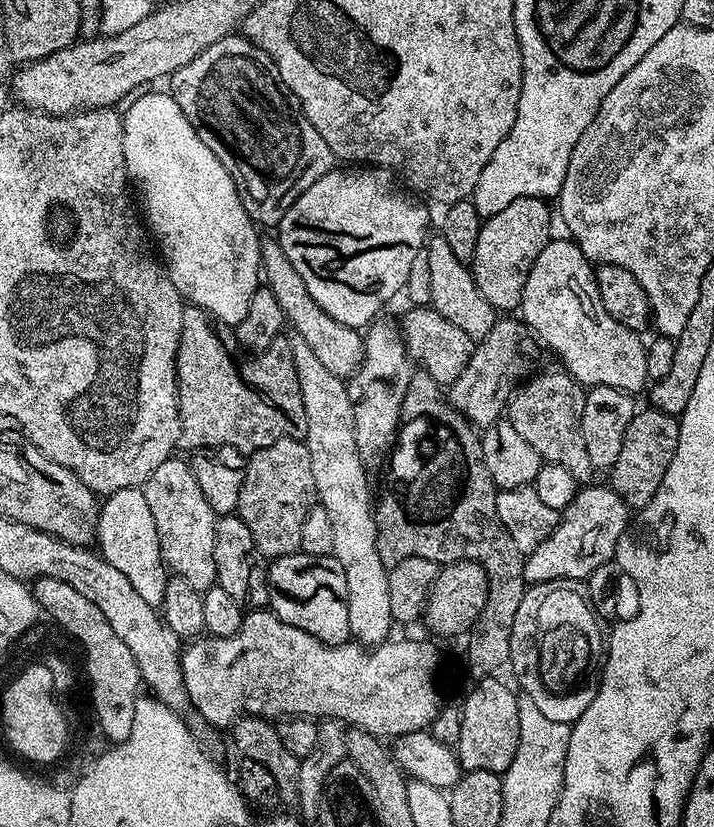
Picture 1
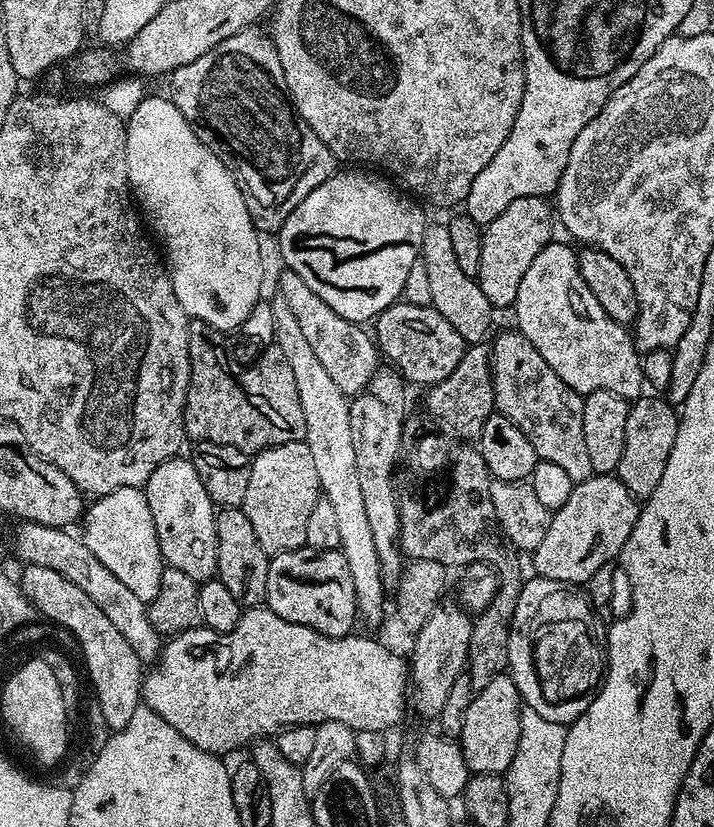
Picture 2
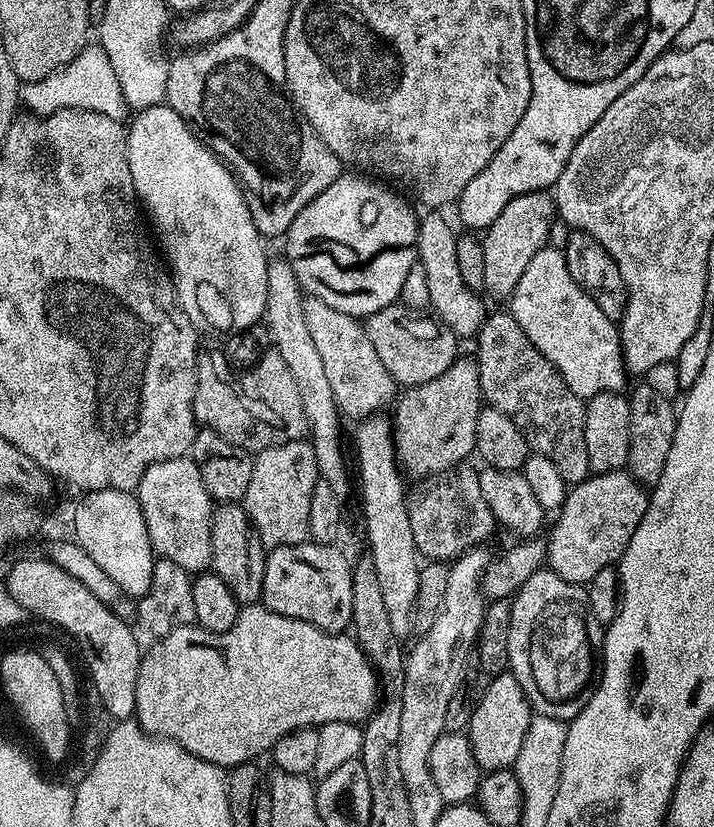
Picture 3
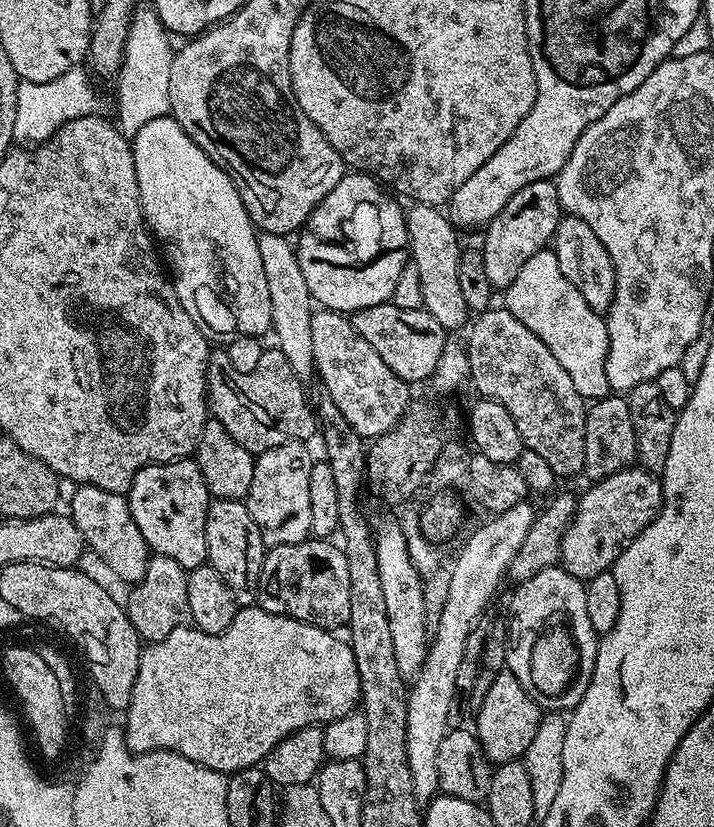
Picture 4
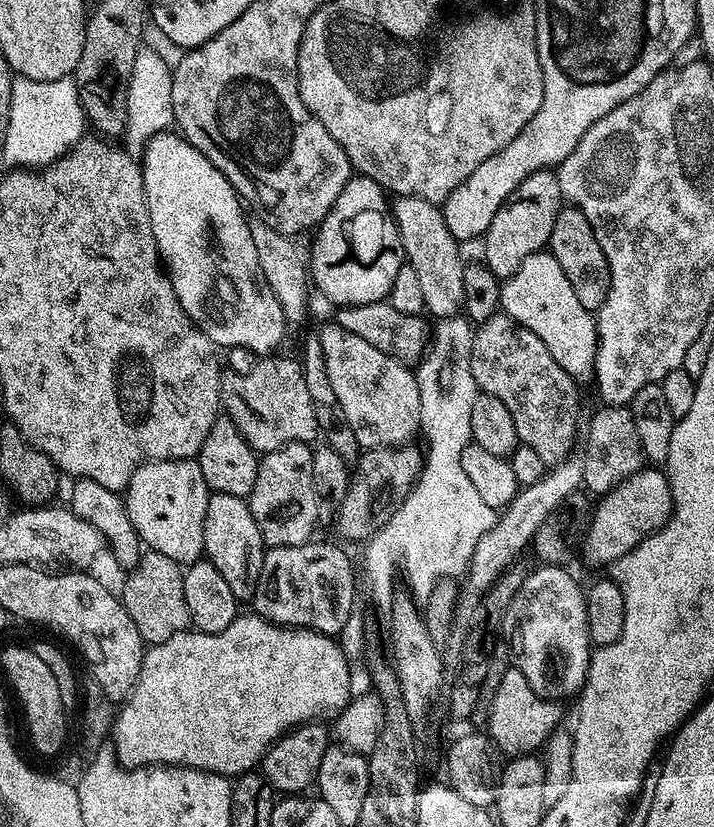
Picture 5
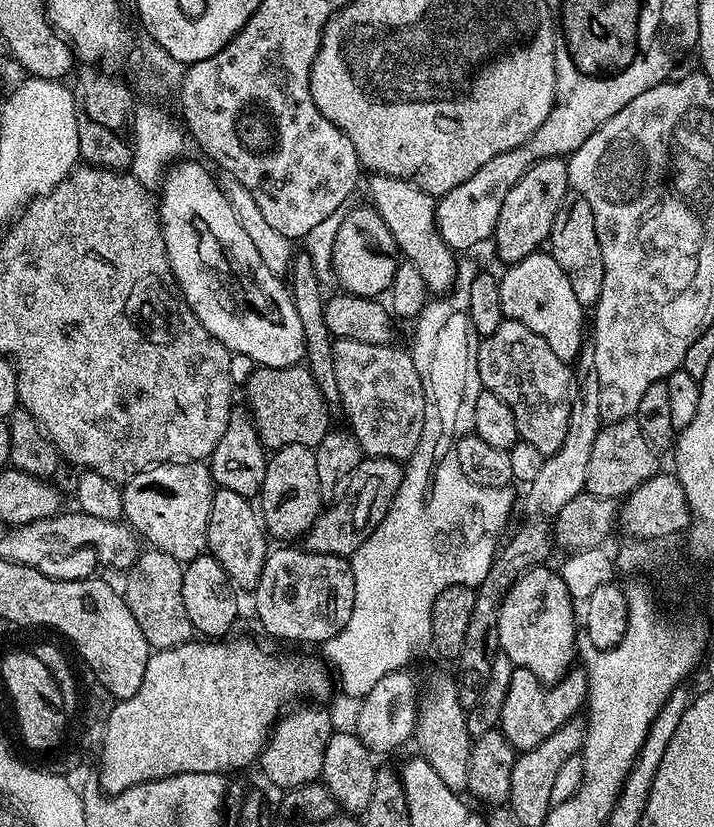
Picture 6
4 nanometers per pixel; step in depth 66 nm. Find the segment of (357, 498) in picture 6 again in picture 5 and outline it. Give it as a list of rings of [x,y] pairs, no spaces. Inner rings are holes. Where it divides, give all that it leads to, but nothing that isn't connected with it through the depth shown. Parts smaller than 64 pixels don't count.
[[[412,447],[366,448],[359,453],[350,472],[348,493],[346,498],[342,498],[334,517],[336,532],[342,539],[359,542],[371,540],[372,535],[392,517],[394,510],[398,510],[420,476],[422,452]]]

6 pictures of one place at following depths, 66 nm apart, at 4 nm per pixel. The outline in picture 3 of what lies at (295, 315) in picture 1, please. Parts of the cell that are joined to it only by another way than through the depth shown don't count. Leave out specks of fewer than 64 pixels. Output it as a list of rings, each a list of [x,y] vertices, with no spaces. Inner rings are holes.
[[[309,295],[304,297],[302,314],[306,314],[306,326],[326,369],[330,390],[334,390],[336,407],[345,417],[353,416],[353,421],[359,422],[366,416],[377,415],[397,399],[396,379],[386,366],[382,366],[382,358],[378,358],[370,338],[366,338],[363,323],[357,317],[342,314],[342,310],[326,306],[322,298]]]

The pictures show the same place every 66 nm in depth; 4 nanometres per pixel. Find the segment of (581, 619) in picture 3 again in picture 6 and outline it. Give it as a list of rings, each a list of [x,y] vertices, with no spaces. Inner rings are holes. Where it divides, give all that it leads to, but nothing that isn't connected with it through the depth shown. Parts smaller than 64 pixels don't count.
[[[541,566],[522,573],[514,582],[514,586],[510,586],[498,614],[500,651],[508,655],[513,666],[530,670],[530,674],[534,674],[534,678],[538,678],[546,686],[557,684],[577,659],[578,614],[576,618],[575,607],[577,608],[577,605],[570,590],[566,588],[566,582],[562,582],[559,571],[551,572],[548,566]]]

